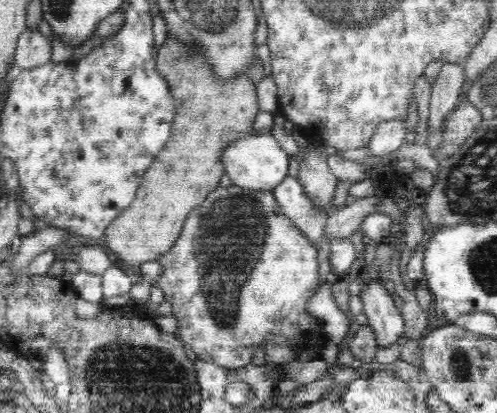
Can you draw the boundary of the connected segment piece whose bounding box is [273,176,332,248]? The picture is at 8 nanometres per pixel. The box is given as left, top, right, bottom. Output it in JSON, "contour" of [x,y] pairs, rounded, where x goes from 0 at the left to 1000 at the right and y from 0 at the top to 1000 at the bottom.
{"contour":[[[575,426],[549,460],[549,472],[567,499],[567,511],[604,550],[622,584],[634,598],[646,598],[648,571],[656,562],[656,533],[668,508],[642,513],[638,504],[630,504],[598,426]]]}

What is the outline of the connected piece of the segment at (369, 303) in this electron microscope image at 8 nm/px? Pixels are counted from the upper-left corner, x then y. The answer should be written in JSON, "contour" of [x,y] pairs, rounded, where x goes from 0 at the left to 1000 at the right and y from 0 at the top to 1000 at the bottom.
{"contour":[[[761,678],[740,683],[724,717],[759,835],[765,843],[785,843],[813,809],[815,775],[809,772],[807,746],[797,746],[793,726],[781,707],[773,707],[773,697],[765,697]]]}

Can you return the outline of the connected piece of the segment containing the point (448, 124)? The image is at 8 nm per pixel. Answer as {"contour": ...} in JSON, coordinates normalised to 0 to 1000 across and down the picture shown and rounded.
{"contour":[[[930,237],[926,252],[911,271],[905,271],[891,300],[889,351],[871,368],[873,380],[893,392],[899,380],[911,375],[936,339],[954,324],[960,305],[968,300],[966,266],[960,266],[940,242]]]}

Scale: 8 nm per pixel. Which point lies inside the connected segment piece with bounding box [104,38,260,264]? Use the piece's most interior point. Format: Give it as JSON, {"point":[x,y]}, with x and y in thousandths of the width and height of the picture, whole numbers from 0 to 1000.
{"point":[423,278]}

